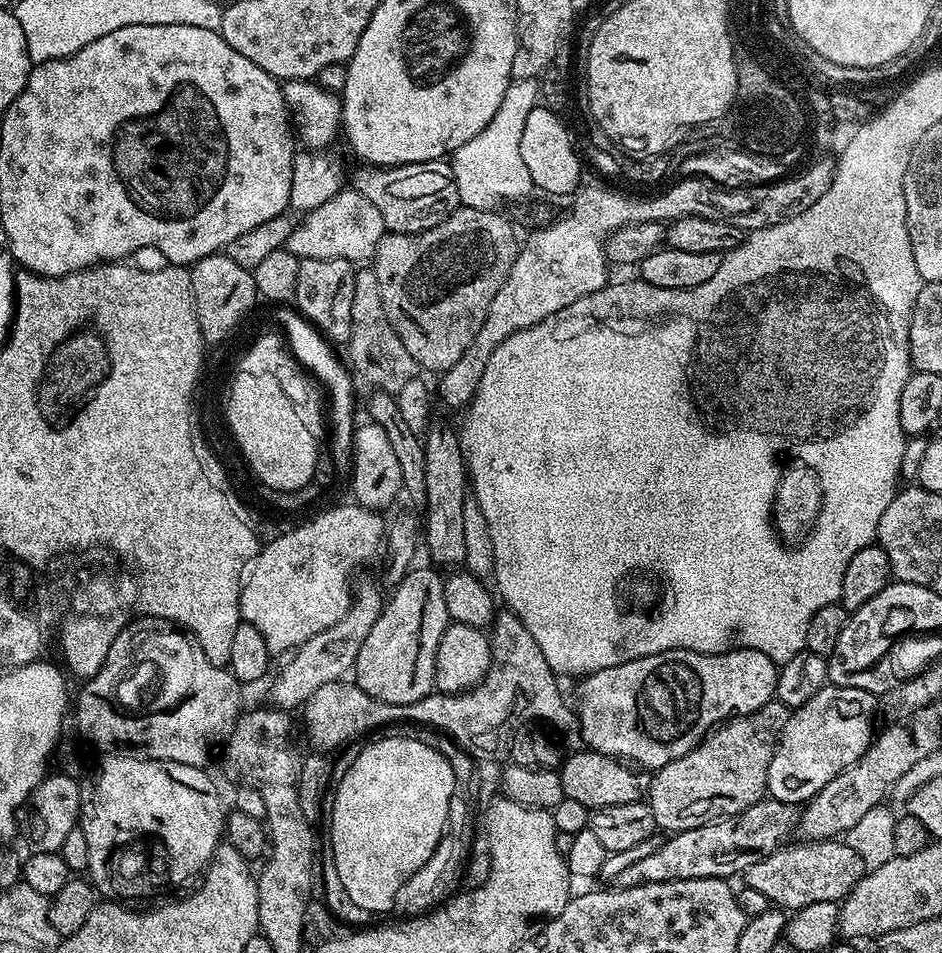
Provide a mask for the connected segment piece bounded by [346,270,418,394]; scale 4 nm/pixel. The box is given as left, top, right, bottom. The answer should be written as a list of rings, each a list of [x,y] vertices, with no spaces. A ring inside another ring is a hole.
[[[372,270],[357,271],[354,278],[354,310],[352,311],[352,333],[346,345],[347,363],[357,377],[361,376],[373,389],[381,392],[395,393],[406,386],[406,382],[417,379],[418,366],[410,358],[410,350],[402,346],[402,338],[387,320],[383,309],[378,280]]]

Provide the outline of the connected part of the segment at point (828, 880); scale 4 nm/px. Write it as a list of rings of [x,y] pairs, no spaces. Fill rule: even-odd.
[[[843,839],[792,843],[776,848],[742,874],[743,883],[764,894],[769,905],[781,910],[795,910],[814,906],[814,902],[836,904],[849,896],[853,886],[864,876],[866,867],[862,858]]]

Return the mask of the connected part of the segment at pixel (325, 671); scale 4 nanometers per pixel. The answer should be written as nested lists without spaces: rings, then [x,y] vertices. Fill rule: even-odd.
[[[366,588],[357,593],[356,599],[348,608],[344,618],[340,619],[334,626],[327,627],[320,634],[307,640],[295,651],[292,659],[276,676],[270,686],[269,703],[284,711],[293,711],[292,708],[303,707],[305,701],[314,694],[319,687],[329,682],[338,681],[347,677],[355,667],[358,652],[362,648],[362,642],[366,635],[370,634],[374,623],[381,616],[384,605],[384,596],[374,588]]]

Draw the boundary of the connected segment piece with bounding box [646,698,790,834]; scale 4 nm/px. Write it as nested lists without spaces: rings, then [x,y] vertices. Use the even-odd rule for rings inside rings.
[[[773,698],[758,710],[745,716],[737,716],[708,733],[700,745],[687,752],[682,758],[666,766],[655,769],[656,776],[646,788],[646,802],[652,808],[657,829],[675,834],[709,824],[711,820],[720,820],[724,816],[733,816],[759,800],[765,799],[768,791],[768,771],[774,758],[776,743],[780,740],[786,726],[790,709],[782,701]]]

